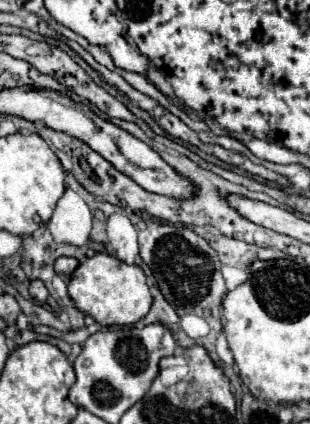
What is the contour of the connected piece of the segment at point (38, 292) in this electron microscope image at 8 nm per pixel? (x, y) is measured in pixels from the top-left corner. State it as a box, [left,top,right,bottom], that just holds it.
[30,280,48,302]

